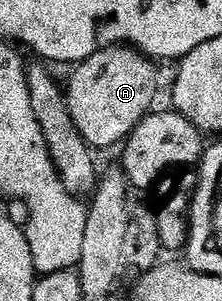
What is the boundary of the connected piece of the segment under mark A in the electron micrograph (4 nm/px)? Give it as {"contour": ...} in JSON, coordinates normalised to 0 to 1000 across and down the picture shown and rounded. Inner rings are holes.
{"contour":[[[482,153],[473,166],[423,173],[383,206],[356,209],[342,233],[297,272],[297,322],[306,369],[351,425],[351,439],[396,472],[401,485],[437,502],[468,498],[482,485],[536,488],[590,445],[595,429],[635,405],[689,362],[703,339],[703,296],[721,286],[721,259],[703,249],[707,209],[667,183],[626,166],[568,153]]]}

